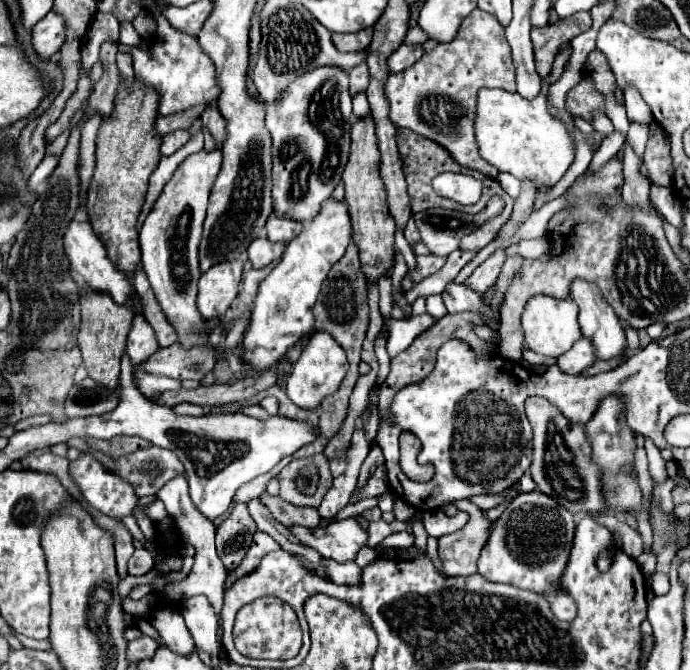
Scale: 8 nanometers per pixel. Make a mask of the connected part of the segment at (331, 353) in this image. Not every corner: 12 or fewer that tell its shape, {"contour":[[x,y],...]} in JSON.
{"contour":[[316,332],[286,382],[300,408],[316,408],[348,370],[344,348]]}

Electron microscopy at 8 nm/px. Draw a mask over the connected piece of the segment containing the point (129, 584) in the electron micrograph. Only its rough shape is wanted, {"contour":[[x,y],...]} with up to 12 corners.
{"contour":[[156,567],[142,576],[126,576],[118,585],[121,602],[134,586],[161,576]]}

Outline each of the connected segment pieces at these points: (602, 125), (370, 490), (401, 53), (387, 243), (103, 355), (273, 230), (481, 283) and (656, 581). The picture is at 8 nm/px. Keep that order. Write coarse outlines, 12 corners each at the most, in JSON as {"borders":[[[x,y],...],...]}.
{"borders":[[[600,110],[592,114],[596,132],[612,134],[614,126]],[[379,466],[363,491],[349,504],[382,495],[389,489],[387,470]],[[402,44],[390,58],[390,72],[402,72],[424,54],[422,44]],[[372,114],[352,126],[344,184],[368,284],[394,266]],[[110,296],[80,298],[88,376],[112,394],[134,318]],[[272,214],[266,222],[268,240],[290,242],[302,222]],[[496,250],[464,282],[466,288],[484,294],[500,274],[506,256]],[[662,572],[648,574],[655,595],[668,593],[670,582]]]}

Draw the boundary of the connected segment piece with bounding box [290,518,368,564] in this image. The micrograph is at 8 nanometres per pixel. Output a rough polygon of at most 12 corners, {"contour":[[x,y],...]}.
{"contour":[[356,520],[294,526],[302,544],[334,562],[354,562],[366,544]]}

